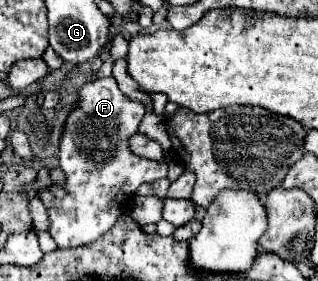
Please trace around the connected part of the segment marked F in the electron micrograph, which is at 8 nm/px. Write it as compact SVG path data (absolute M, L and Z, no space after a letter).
M114 78L86 82L78 90L78 104L68 114L64 132L60 138L60 152L58 152L58 164L62 172L66 174L66 182L50 184L48 188L38 192L38 198L46 206L46 212L50 218L48 232L58 244L58 248L74 248L74 246L96 242L96 238L104 236L116 224L118 216L128 212L130 200L142 184L146 182L150 184L150 182L156 182L158 178L166 178L168 174L166 162L156 162L156 160L136 156L130 148L130 138L138 132L138 126L144 114L146 114L146 106L142 102L134 102L128 96L124 96Z

